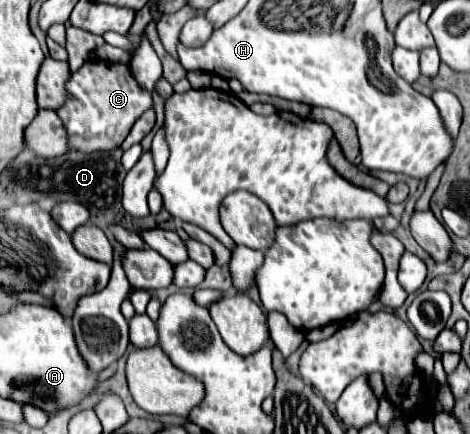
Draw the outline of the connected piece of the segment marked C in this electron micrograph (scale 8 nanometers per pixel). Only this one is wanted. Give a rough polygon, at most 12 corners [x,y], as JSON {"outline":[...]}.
{"outline":[[88,59],[56,109],[70,149],[118,149],[152,95]]}

